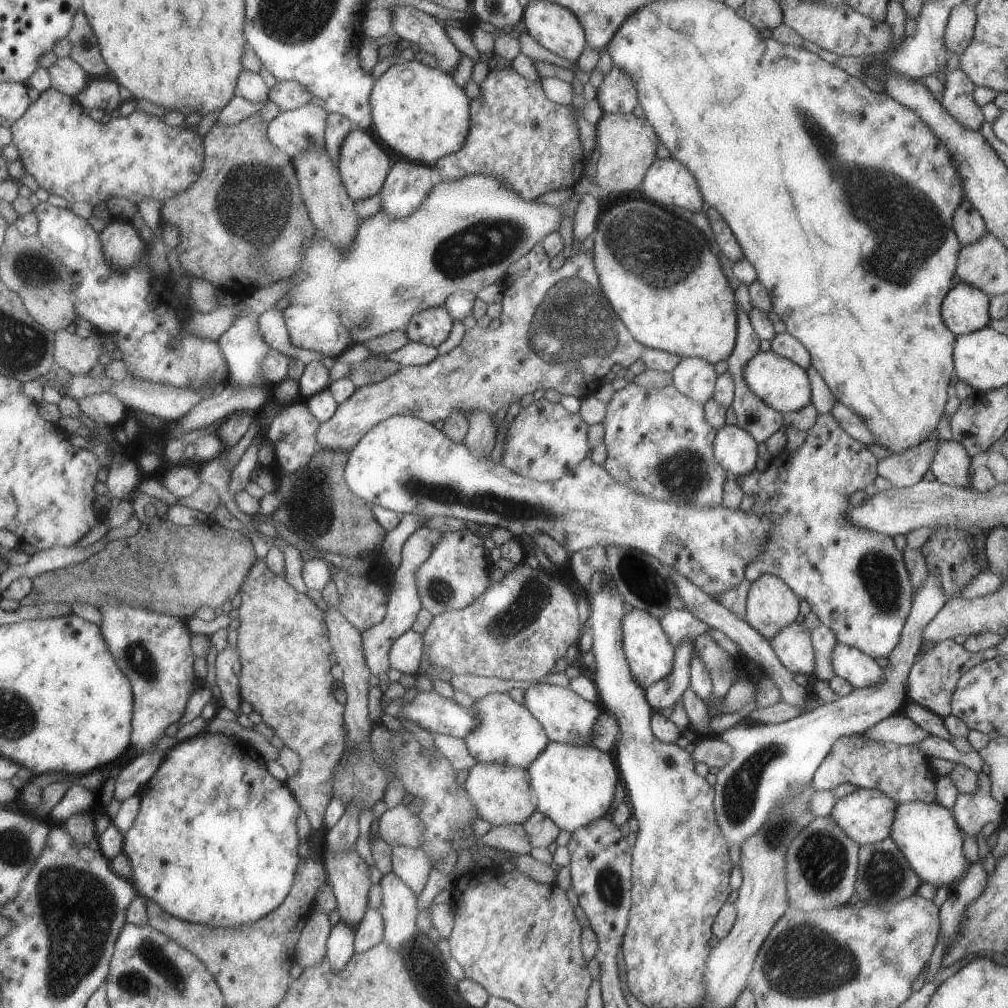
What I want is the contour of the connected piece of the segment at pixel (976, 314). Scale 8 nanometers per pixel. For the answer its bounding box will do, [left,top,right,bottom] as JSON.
[940,281,990,336]

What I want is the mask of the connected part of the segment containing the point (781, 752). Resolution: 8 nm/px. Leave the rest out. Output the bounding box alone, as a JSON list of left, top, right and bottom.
[709,572,945,845]

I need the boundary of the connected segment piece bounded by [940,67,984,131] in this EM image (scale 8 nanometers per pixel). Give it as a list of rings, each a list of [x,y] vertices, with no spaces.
[[[959,67],[953,72],[948,70],[940,103],[962,127],[977,131],[984,119],[972,97],[974,87],[971,79]]]

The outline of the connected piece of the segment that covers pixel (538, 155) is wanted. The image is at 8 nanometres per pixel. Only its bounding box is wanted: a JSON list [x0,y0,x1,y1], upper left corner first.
[436,67,584,201]

